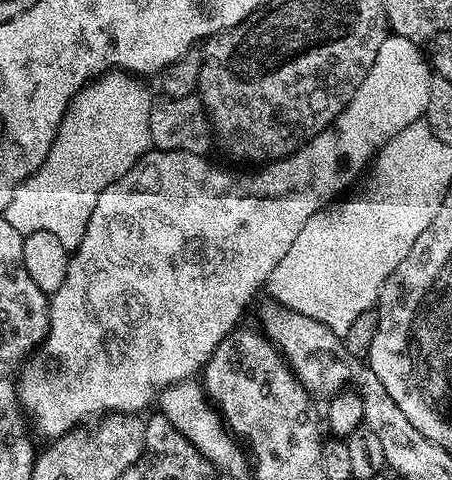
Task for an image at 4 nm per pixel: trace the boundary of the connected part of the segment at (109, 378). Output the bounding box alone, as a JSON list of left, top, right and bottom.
[16,35,434,436]

